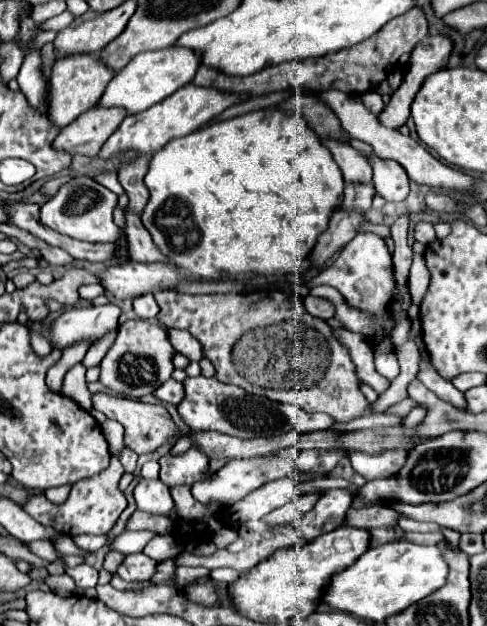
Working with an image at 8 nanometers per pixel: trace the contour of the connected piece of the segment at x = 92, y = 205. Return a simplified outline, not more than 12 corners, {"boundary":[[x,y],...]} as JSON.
{"boundary":[[73,177],[41,205],[41,219],[91,243],[119,241],[117,195]]}

